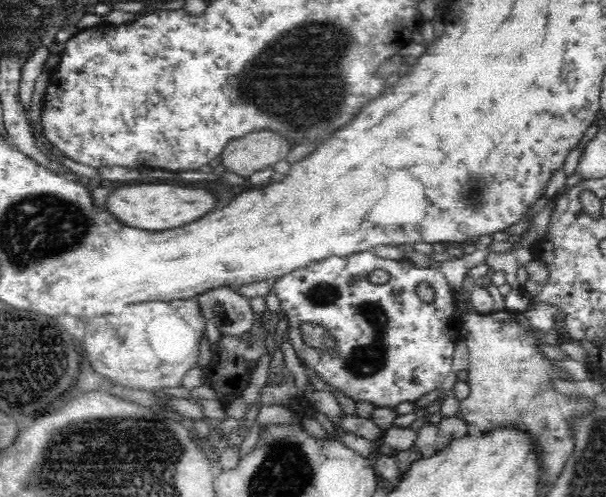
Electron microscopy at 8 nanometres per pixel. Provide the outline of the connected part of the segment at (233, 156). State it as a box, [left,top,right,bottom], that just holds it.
[221,129,292,178]

